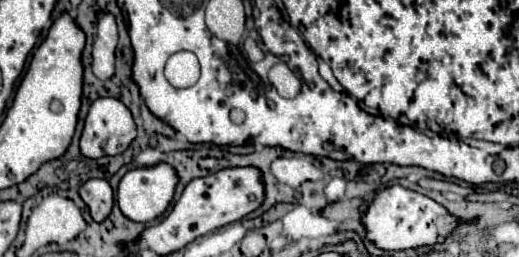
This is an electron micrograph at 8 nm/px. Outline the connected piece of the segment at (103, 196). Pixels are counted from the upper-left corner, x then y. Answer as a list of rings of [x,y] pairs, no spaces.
[[[87,180],[79,188],[79,194],[85,200],[85,204],[89,206],[91,216],[97,222],[107,218],[107,214],[111,212],[111,206],[113,206],[113,190],[107,180]]]

